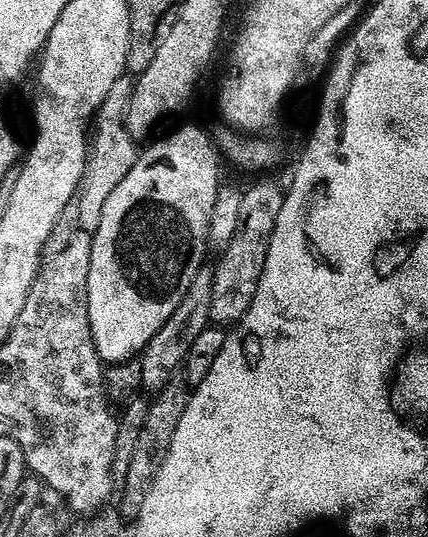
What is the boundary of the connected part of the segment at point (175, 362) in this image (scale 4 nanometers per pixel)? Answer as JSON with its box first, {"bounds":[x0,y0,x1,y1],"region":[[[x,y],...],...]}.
{"bounds":[138,266,214,394],"region":[[[204,266],[197,270],[193,282],[189,282],[189,290],[185,290],[185,295],[181,297],[181,302],[177,302],[177,310],[165,318],[165,326],[149,338],[149,342],[144,346],[141,355],[138,357],[141,366],[141,382],[143,388],[148,393],[155,394],[166,384],[172,383],[174,372],[180,371],[183,359],[187,356],[189,346],[201,330],[209,326],[211,315],[209,314],[209,294],[213,294],[213,274],[214,267]]]}

